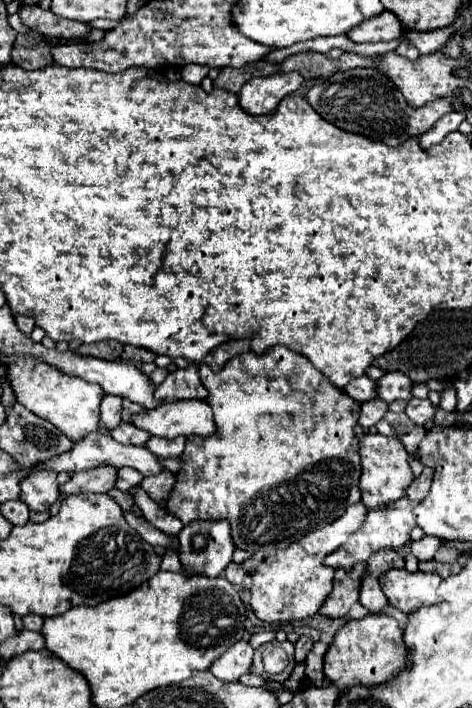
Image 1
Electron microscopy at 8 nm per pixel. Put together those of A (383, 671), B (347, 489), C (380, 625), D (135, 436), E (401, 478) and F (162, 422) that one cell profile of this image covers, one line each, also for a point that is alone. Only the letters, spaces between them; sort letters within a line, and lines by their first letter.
A C
B
D
E
F

